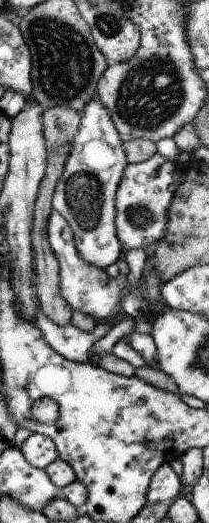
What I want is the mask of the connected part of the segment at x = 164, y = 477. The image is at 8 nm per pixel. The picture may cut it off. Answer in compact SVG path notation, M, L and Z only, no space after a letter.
M164 463L151 477L147 492L147 504L165 501L172 503L181 491L181 478L168 463Z

